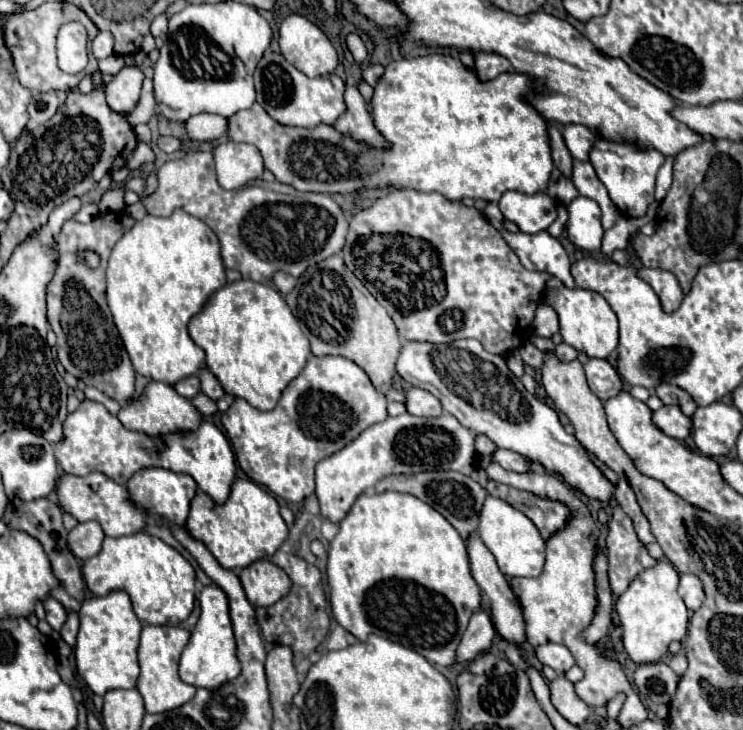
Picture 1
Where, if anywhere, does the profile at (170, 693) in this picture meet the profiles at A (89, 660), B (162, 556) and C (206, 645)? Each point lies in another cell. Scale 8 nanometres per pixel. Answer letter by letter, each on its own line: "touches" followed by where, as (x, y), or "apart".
A: touches (137, 657)
B: touches (160, 625)
C: touches (179, 663)

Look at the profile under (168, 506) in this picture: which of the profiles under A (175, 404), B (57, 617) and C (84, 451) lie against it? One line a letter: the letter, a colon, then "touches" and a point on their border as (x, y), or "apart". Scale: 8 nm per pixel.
A: apart
B: apart
C: touches (165, 469)

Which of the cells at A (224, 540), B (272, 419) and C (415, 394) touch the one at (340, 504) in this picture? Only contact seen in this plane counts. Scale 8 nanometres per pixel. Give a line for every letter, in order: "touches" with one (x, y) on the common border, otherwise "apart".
A: apart
B: touches (341, 449)
C: touches (424, 416)

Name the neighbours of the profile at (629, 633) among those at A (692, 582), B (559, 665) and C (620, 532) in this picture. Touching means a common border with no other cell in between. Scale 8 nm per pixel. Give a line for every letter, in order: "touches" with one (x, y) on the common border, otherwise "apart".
A: touches (680, 596)
B: apart
C: touches (637, 575)

